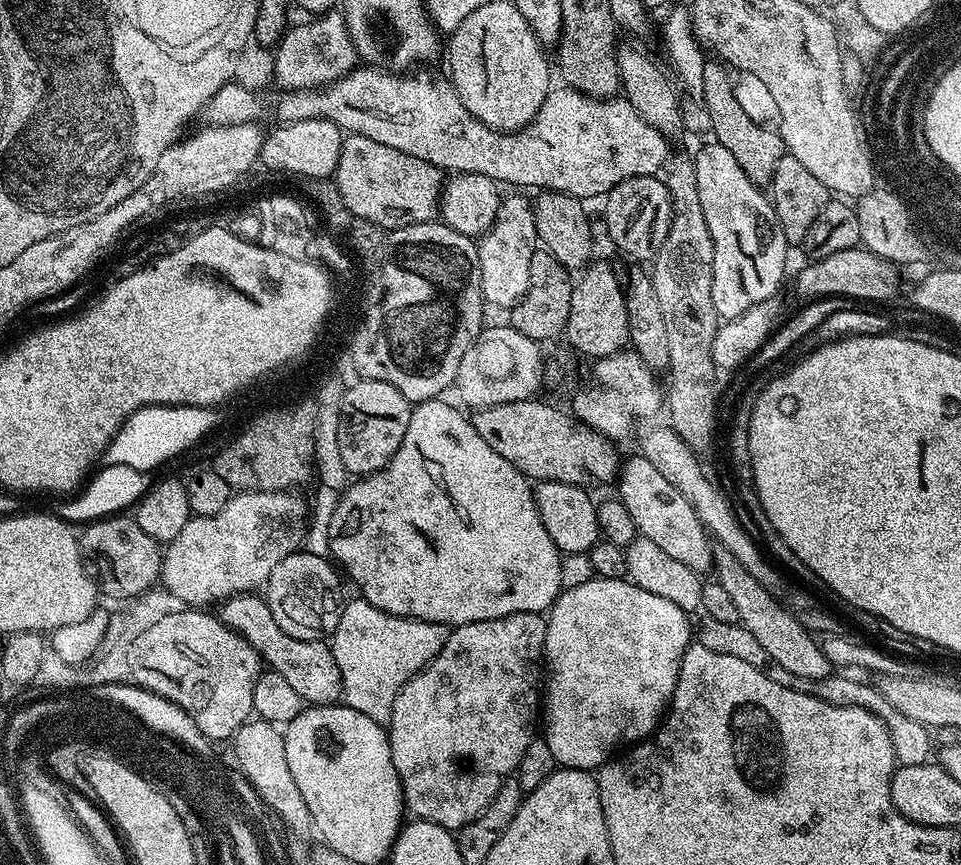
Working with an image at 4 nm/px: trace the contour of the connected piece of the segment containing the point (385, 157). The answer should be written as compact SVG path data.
M345 135L336 153L334 179L336 188L342 194L342 202L346 202L348 209L358 218L374 222L382 230L427 224L437 215L442 191L441 169L430 162L422 162L422 158L402 154L402 150L394 150L394 146L382 146L382 142L374 142L365 136Z

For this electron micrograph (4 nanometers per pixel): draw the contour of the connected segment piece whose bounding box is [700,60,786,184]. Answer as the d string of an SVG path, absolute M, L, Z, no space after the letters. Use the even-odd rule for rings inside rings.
M709 60L700 72L700 108L709 115L713 141L725 146L737 159L748 179L762 184L771 179L777 159L785 155L786 149L781 136L771 127L754 122L742 109L735 93L735 85L729 69L717 60Z

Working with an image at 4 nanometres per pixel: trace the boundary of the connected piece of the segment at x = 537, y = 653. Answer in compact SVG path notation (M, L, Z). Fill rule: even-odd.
M523 612L522 614L510 614L506 618L490 618L486 622L470 622L453 627L448 633L446 642L436 657L424 668L414 675L398 690L394 698L394 704L386 721L388 733L388 745L394 770L400 779L400 790L404 795L404 807L417 820L434 822L438 826L449 830L460 829L460 816L464 816L464 808L456 804L456 783L465 775L467 768L473 768L473 773L483 774L489 780L499 781L508 778L515 773L517 766L522 762L522 754L526 754L526 746L534 739L532 727L538 724L538 680L536 684L536 667L539 669L544 654L544 626L546 620L541 613Z

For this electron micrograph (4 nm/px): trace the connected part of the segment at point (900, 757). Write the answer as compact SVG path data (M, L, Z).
M775 666L769 667L767 673L771 680L778 682L778 686L790 686L790 690L798 690L802 694L810 694L814 698L820 698L822 702L830 702L834 706L858 706L859 708L865 708L870 714L878 717L883 722L890 736L897 765L916 766L929 763L931 756L928 755L932 751L934 752L929 729L925 728L923 724L914 722L914 718L906 718L906 714L898 714L898 710L894 710L894 706L890 706L890 702L886 702L886 698L882 698L882 694L877 690L875 683L868 682L868 684L863 684L860 680L851 680L850 677L844 676L848 674L829 674L820 680L798 678L794 674L790 674L786 670Z

